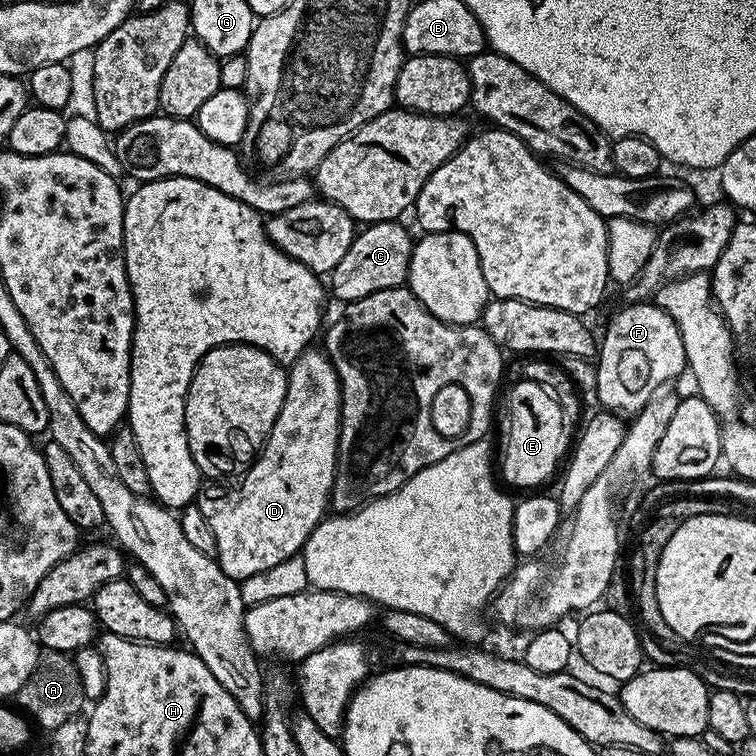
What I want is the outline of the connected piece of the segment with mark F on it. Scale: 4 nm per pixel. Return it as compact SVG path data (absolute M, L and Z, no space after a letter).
M628 302L608 320L604 328L604 337L598 340L598 357L595 361L598 374L598 404L601 409L617 413L621 417L631 418L641 412L680 371L686 368L683 342L677 326L670 314L664 312L656 302Z

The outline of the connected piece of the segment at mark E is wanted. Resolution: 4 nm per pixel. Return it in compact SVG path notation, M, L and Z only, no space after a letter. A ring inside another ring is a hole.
M523 378L508 392L508 441L504 444L504 480L516 488L536 490L561 467L570 448L562 406L538 382Z

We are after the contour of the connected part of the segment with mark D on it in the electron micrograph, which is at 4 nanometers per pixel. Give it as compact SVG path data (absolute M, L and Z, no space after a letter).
M309 350L303 352L290 366L288 372L288 389L286 390L285 401L282 402L281 413L278 414L277 421L274 422L272 432L267 438L267 443L261 449L252 467L243 474L241 484L236 489L223 488L223 483L208 482L203 485L202 491L198 496L198 503L202 514L210 522L210 530L214 530L214 542L216 543L215 561L219 564L222 571L234 581L250 578L250 574L258 574L262 570L270 570L270 566L278 566L286 558L297 555L307 545L308 536L325 519L326 513L330 508L330 497L332 487L336 481L336 459L340 456L340 379L330 362L328 353L323 350Z

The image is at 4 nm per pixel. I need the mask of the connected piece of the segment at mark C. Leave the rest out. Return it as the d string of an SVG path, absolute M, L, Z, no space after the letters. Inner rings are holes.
M383 220L377 224L361 227L346 250L342 262L334 266L330 274L330 292L343 302L361 300L378 290L399 288L408 279L414 236L403 228L400 220Z

